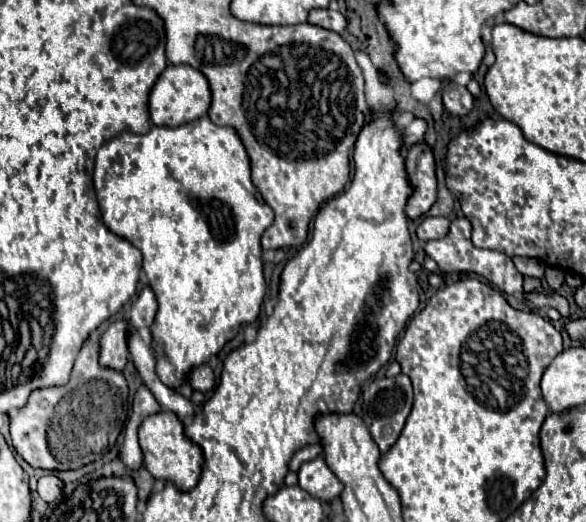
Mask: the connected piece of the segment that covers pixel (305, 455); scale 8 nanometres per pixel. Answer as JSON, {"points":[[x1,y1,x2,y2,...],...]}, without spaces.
{"points":[[308,445,308,447,304,447,304,449,300,449,294,457,292,457,292,461,290,461,290,465,288,465,288,469,290,471,298,471,298,467,304,463,304,461,310,461,310,459,314,459,316,455,320,455,320,445]]}

